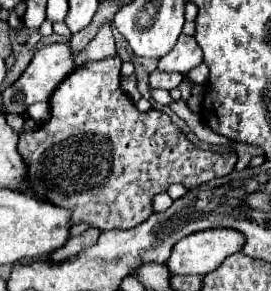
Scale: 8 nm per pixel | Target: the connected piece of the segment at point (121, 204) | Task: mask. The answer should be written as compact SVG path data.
M119 56L99 62L85 62L73 70L49 98L49 122L43 122L33 132L23 132L17 146L29 168L27 180L31 182L33 190L37 190L51 204L69 210L73 224L85 222L101 230L133 228L153 214L149 200L151 196L165 192L175 182L191 190L217 176L229 174L237 162L235 152L219 154L193 146L167 114L159 110L139 112L131 98L119 88L119 70Z

